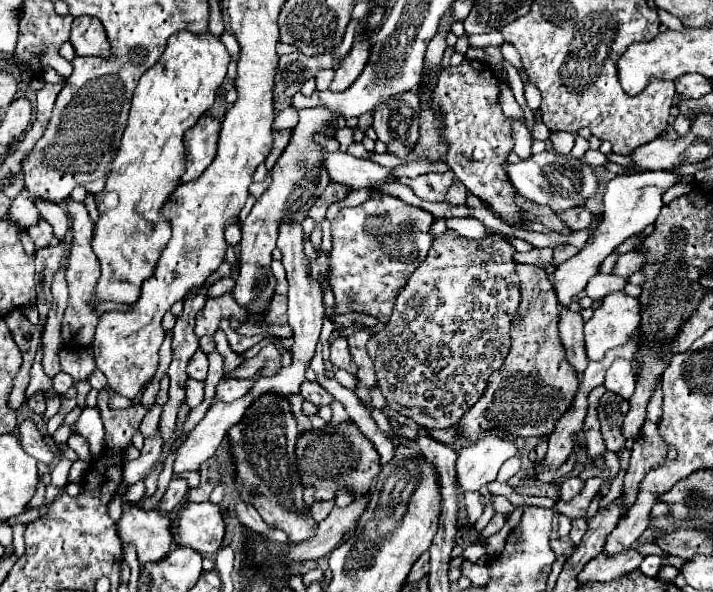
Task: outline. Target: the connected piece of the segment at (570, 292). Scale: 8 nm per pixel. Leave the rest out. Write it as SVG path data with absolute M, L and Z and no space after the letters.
M677 167L671 169L657 169L657 171L641 171L641 173L631 173L631 175L617 175L607 183L605 197L603 197L603 221L587 241L587 245L569 261L561 263L555 267L553 273L553 287L557 291L557 299L561 305L569 305L571 297L581 293L587 285L587 281L599 271L601 261L627 237L641 233L645 227L653 225L661 207L663 207L663 195L677 183L681 183L683 175L677 173Z

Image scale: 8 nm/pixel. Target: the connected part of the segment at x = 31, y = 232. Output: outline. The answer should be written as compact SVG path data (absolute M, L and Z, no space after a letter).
M41 221L39 225L27 229L27 235L31 237L35 249L41 249L41 247L47 247L49 241L53 239L53 229L51 229L51 225L47 221Z

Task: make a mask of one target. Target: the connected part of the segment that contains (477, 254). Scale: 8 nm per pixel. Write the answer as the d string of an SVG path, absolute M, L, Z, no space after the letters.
M491 231L493 235L485 237L485 239L479 239L479 241L473 241L473 239L465 239L465 237L445 237L445 235L439 235L433 239L433 245L429 249L429 255L427 259L423 261L423 265L419 265L419 269L415 269L415 273L411 275L411 279L407 281L407 285L399 291L397 299L395 299L395 309L393 309L393 315L389 319L389 323L385 325L383 331L377 331L371 341L369 341L369 353L371 353L371 359L375 363L375 377L377 377L377 385L379 389L383 391L383 397L387 399L387 405L391 409L395 409L397 413L405 415L405 417L411 417L415 423L419 423L421 427L425 429L449 429L453 425L457 425L457 421L463 417L463 413L475 405L475 401L483 395L485 387L487 387L487 379L491 377L491 373L495 369L499 369L509 353L509 325L511 325L511 319L515 317L517 313L517 307L519 307L519 277L515 273L515 261L513 261L513 245L507 243L503 239L501 233L495 233Z

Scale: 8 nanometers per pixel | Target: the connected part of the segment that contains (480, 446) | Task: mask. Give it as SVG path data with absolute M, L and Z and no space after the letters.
M485 435L461 449L455 463L457 489L461 493L479 491L489 481L495 481L499 467L513 455L517 455L517 447L511 441L493 435Z

